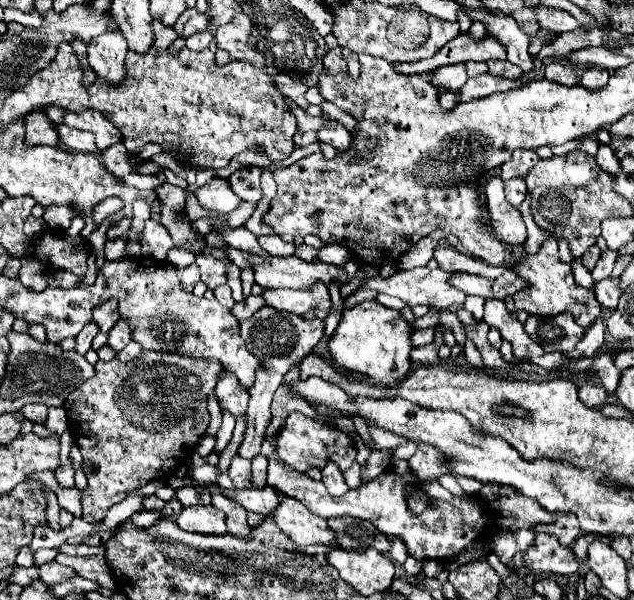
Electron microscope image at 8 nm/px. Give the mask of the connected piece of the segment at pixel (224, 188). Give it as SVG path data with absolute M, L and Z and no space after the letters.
M212 179L198 187L194 195L204 209L214 209L218 213L232 213L242 201L238 195L234 195L228 179Z

